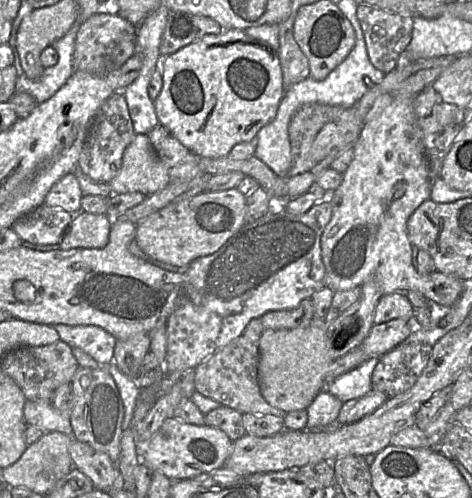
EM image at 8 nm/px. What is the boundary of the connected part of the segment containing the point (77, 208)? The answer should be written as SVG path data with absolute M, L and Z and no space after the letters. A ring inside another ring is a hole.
M75 172L60 178L47 193L44 204L61 208L73 216L81 211L83 193Z

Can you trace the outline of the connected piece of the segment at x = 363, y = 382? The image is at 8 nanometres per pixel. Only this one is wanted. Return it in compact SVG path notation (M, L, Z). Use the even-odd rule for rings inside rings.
M379 357L371 358L356 368L339 375L324 390L343 403L366 395L372 390L372 373L378 360Z

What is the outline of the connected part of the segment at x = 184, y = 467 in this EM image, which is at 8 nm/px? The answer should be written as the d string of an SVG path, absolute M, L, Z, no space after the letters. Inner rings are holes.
M167 418L154 436L140 450L140 459L152 471L158 470L172 481L192 479L223 468L233 450L233 441L222 430Z

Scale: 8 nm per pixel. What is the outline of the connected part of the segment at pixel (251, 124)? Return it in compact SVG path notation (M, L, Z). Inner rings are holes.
M224 29L218 35L206 35L164 57L159 67L163 73L163 85L154 100L159 124L200 157L226 157L235 145L253 140L260 129L275 118L285 94L277 50L248 36L243 30Z

